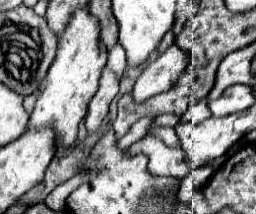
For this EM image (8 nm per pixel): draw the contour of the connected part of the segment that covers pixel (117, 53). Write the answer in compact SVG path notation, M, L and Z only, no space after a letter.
M120 42L108 52L108 64L106 64L110 70L114 70L118 76L124 72L126 68L126 58L124 58L124 48L120 46Z

